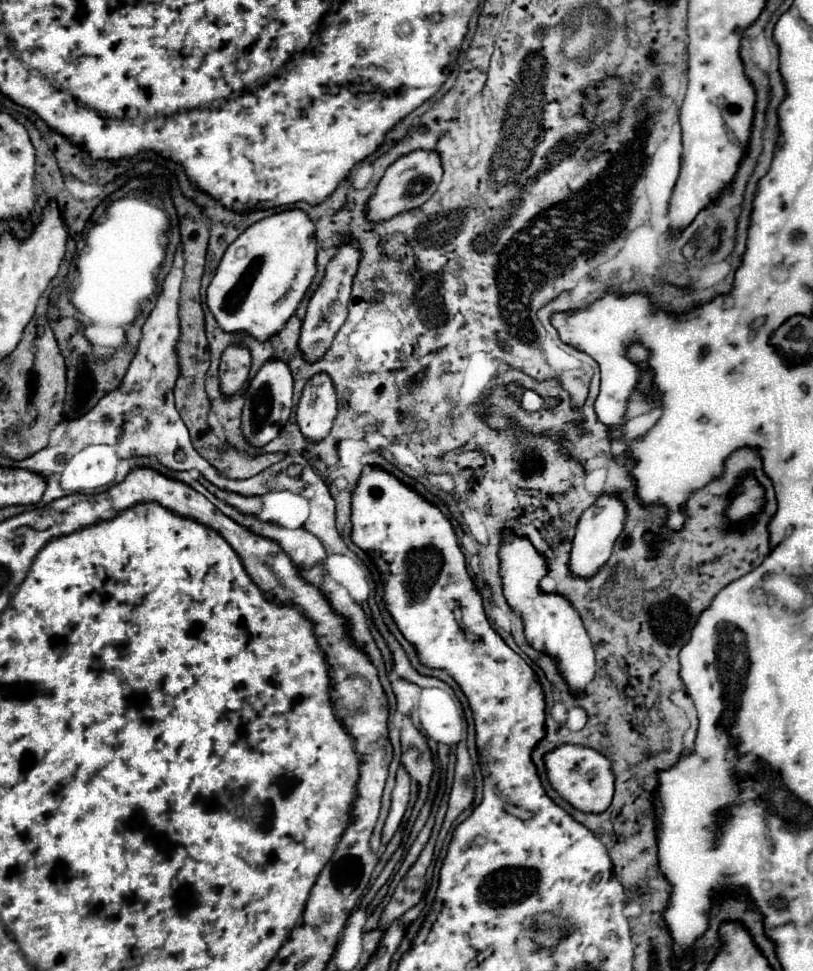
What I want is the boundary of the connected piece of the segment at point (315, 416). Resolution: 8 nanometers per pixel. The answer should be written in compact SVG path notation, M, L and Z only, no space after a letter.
M318 372L304 386L296 410L296 420L302 434L314 442L322 440L330 432L336 412L336 388L332 384L332 378L326 372Z

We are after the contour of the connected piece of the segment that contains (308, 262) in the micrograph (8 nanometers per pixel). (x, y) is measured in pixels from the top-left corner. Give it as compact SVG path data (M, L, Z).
M284 210L246 228L224 252L208 286L206 302L226 332L248 332L266 340L296 312L316 276L314 224L304 210Z

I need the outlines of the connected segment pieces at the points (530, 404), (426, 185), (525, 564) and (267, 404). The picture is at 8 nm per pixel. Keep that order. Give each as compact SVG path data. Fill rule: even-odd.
M524 392L522 396L522 408L524 410L540 410L542 406L546 406L550 402L544 402L540 396L536 396L534 392Z
M410 152L408 156L398 158L392 166L388 166L388 170L384 172L374 196L368 202L368 218L374 222L382 222L382 220L390 220L392 216L418 208L422 206L426 200L432 198L432 194L436 192L440 180L442 180L442 160L440 156L436 156L436 152Z
M512 528L502 530L498 556L500 556L500 576L504 584L504 598L508 606L520 614L528 644L544 654L554 656L570 690L584 692L596 672L594 648L590 644L590 638L576 608L572 608L572 604L568 604L564 596L556 596L556 592L544 592L540 588L540 580L548 574L548 560L544 560L544 556L536 552L534 544L526 536L512 532Z
M268 360L252 378L246 390L246 404L242 412L242 432L252 446L266 446L278 436L292 412L292 372L282 360Z

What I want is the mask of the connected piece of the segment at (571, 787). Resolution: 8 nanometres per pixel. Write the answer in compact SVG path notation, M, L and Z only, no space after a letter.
M562 744L554 752L546 754L544 762L546 762L546 772L554 790L564 800L568 800L576 810L582 810L588 814L600 814L608 810L608 806L612 804L616 778L612 776L612 762L604 754L586 746Z

